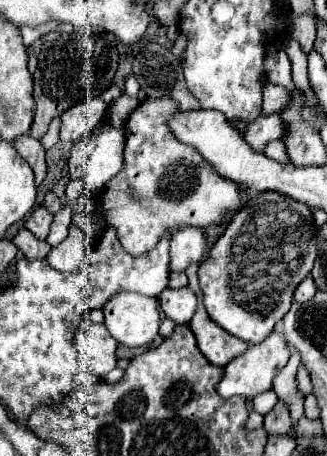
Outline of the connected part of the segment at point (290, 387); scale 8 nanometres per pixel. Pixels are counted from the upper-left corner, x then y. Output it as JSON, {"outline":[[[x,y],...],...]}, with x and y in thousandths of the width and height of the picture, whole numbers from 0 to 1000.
{"outline":[[[881,754],[881,768],[887,768],[887,785],[881,785],[875,803],[838,829],[832,855],[850,864],[856,882],[869,882],[881,890],[893,921],[899,921],[899,934],[905,934],[911,917],[930,908],[930,868],[911,855],[911,838],[905,838],[905,816],[917,803],[917,776],[887,754]]]}

